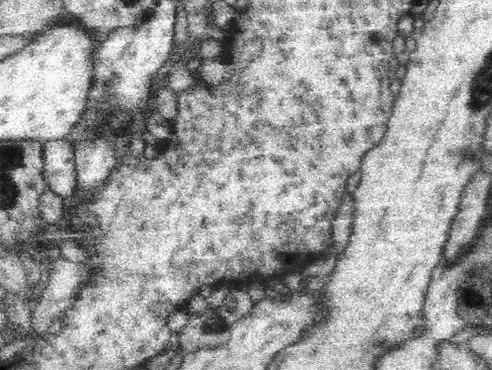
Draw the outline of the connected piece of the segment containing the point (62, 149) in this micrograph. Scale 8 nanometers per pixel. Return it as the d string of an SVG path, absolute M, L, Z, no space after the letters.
M67 139L44 141L42 150L44 180L63 199L76 192L77 174L73 150L73 143Z

